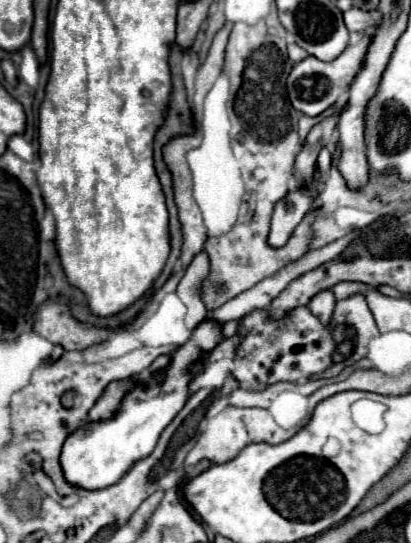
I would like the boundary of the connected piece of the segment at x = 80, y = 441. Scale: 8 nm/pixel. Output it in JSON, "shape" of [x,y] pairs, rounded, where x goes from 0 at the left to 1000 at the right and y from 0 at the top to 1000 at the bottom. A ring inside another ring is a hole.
{"shape":[[[518,591],[484,595],[465,624],[445,639],[421,646],[416,669],[401,676],[401,702],[392,713],[372,698],[358,698],[353,709],[338,709],[304,727],[280,772],[212,779],[192,786],[182,797],[173,797],[158,808],[144,842],[158,886],[178,897],[197,897],[212,904],[255,901],[265,893],[280,893],[328,849],[358,842],[377,827],[397,790],[421,775],[421,768],[450,746],[455,709],[494,676],[484,657],[513,646],[533,628],[538,628],[538,599]]]}

